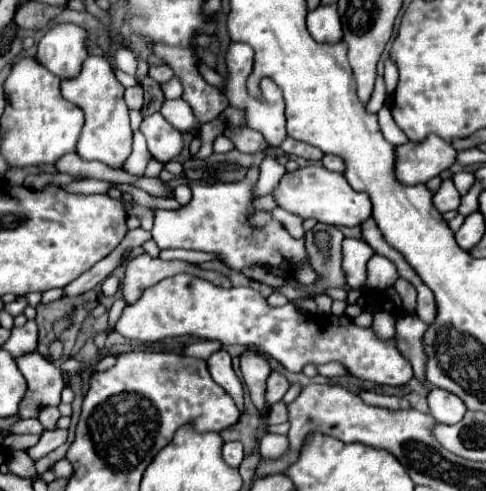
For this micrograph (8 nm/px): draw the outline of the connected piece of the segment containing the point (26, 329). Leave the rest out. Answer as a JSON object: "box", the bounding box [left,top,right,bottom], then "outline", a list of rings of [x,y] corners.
{"box":[3,321,37,357],"outline":[[[27,321],[23,327],[13,327],[11,337],[3,343],[3,349],[9,351],[13,357],[35,351],[35,347],[37,347],[35,321]]]}

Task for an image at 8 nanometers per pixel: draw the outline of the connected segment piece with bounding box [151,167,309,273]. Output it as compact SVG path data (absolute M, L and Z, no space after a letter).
M251 167L247 177L237 183L193 183L193 199L179 211L151 209L153 211L153 241L159 249L197 249L207 253L219 253L221 261L241 271L247 265L271 265L281 267L287 273L295 273L297 265L307 263L307 251L303 239L293 239L287 229L265 211L251 207L251 187L259 177L259 169Z

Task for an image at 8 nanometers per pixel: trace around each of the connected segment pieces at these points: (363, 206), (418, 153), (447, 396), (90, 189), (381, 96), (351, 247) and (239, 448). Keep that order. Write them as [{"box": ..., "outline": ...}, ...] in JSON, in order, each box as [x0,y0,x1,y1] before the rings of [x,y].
[{"box":[271,165,371,227],"outline":[[[307,165],[307,167],[299,167],[293,173],[285,173],[271,195],[275,197],[281,209],[299,215],[303,219],[315,219],[325,225],[355,227],[371,217],[369,197],[365,193],[353,191],[341,173],[325,171],[321,165]]]},{"box":[395,135,457,185],"outline":[[[429,135],[421,143],[405,143],[395,149],[395,179],[403,185],[427,183],[453,165],[457,151],[453,145]]]},{"box":[427,389,467,425],"outline":[[[431,389],[427,401],[429,401],[429,413],[435,417],[437,423],[453,425],[453,423],[461,421],[467,411],[465,403],[461,399],[457,399],[457,395],[453,395],[445,389]]]},{"box":[65,179,115,194],"outline":[[[83,179],[79,183],[71,183],[71,185],[65,185],[67,191],[79,191],[83,194],[102,194],[106,193],[115,184],[96,179]]]},{"box":[365,77,385,113],"outline":[[[377,77],[375,81],[375,91],[369,99],[369,103],[365,103],[365,109],[367,113],[377,113],[385,103],[385,83],[383,83],[383,77]]]},{"box":[343,239,375,289],"outline":[[[343,239],[343,267],[349,289],[361,289],[365,283],[365,265],[375,251],[359,239]]]},{"box":[223,441,243,467],"outline":[[[229,441],[229,443],[225,443],[223,445],[223,459],[225,459],[225,463],[227,465],[231,465],[231,467],[239,467],[241,465],[241,461],[243,461],[243,445],[239,443],[239,441]]]}]

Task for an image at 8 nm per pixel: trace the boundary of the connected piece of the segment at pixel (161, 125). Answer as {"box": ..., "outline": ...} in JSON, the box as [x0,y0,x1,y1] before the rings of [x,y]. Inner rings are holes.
{"box":[141,113,183,163],"outline":[[[153,113],[151,117],[145,117],[141,123],[141,133],[147,139],[147,147],[153,159],[167,163],[175,155],[179,155],[183,147],[181,133],[165,121],[161,113]]]}

